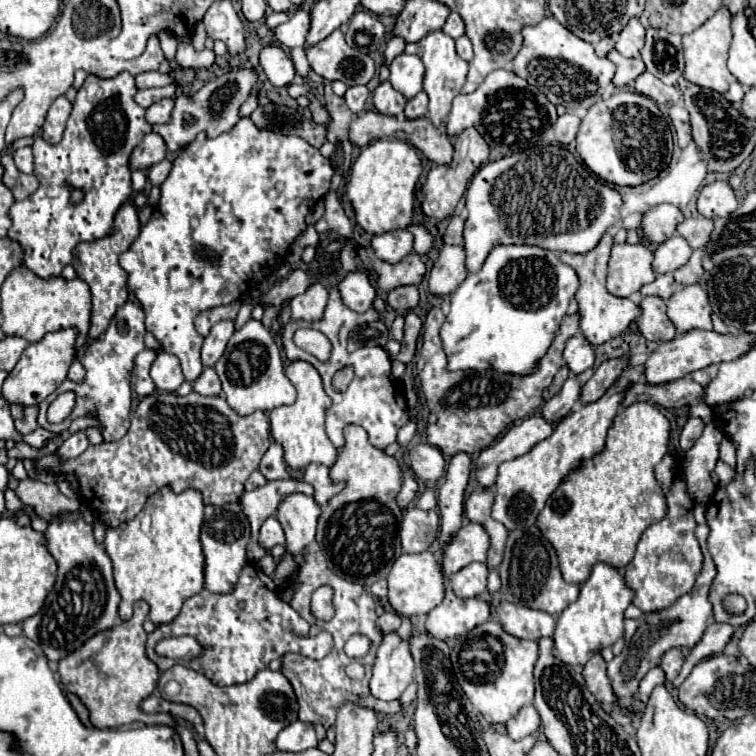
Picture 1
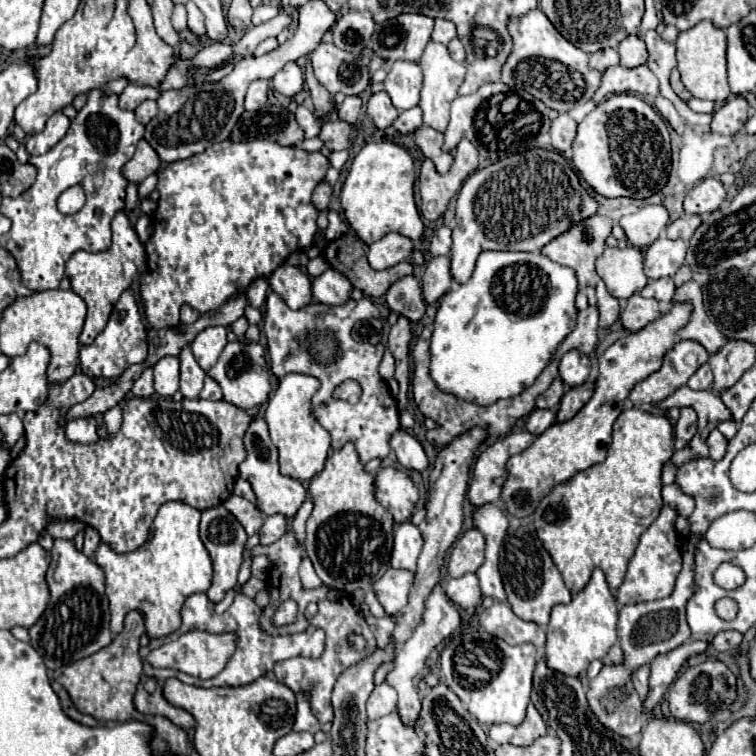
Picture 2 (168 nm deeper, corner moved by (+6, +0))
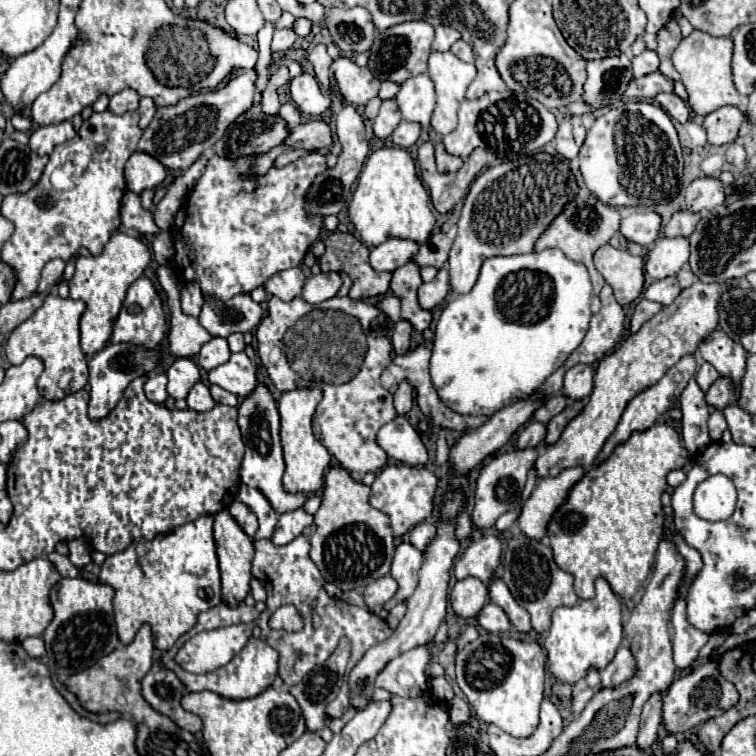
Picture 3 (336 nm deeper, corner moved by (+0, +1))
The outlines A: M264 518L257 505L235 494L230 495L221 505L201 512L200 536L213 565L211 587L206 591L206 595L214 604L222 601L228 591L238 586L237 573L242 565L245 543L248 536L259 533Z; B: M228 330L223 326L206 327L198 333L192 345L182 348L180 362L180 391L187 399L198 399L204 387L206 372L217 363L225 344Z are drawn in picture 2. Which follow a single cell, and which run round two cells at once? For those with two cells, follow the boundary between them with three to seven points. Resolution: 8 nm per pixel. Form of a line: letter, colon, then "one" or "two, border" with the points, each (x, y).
A: two, border (221, 504), (233, 515), (248, 535)
B: two, border (190, 346), (189, 348), (196, 363), (205, 372)

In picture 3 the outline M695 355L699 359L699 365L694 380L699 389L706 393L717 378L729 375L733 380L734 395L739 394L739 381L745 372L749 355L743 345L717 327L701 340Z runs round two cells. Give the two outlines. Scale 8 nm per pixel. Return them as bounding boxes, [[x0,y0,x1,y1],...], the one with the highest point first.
[[695,327,749,395],[694,361,720,393]]

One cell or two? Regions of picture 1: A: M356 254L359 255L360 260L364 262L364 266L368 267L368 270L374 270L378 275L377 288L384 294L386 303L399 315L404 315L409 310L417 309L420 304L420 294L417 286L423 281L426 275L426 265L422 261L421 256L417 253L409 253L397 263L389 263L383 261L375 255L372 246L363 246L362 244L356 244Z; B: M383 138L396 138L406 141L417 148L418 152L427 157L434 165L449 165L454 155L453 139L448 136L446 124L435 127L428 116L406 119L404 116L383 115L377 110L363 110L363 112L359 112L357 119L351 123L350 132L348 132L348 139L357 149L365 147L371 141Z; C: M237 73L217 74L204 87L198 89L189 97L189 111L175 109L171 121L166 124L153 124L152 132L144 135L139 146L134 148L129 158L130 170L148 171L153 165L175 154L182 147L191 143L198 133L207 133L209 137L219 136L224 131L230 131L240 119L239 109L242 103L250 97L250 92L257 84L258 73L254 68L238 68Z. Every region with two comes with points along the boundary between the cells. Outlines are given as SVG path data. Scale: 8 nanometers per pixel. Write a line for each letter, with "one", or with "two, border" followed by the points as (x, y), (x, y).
A: two, border (416, 286), (414, 284), (395, 286), (384, 294)
B: one
C: two, border (152, 132), (156, 132), (164, 140), (169, 153)

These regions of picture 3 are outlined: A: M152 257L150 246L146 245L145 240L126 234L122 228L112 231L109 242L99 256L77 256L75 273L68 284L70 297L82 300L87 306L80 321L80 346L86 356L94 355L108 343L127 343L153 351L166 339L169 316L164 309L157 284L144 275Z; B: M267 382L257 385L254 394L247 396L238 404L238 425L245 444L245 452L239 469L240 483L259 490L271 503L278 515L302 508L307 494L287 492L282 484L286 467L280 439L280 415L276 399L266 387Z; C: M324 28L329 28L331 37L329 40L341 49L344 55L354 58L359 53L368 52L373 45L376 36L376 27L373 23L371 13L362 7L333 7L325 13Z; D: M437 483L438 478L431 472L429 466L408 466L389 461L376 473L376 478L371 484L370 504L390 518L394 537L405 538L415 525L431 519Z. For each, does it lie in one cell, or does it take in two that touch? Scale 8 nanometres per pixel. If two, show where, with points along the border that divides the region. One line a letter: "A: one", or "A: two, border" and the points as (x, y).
A: two, border (143, 275), (126, 290), (125, 297), (112, 324), (108, 342)
B: one
C: one
D: one

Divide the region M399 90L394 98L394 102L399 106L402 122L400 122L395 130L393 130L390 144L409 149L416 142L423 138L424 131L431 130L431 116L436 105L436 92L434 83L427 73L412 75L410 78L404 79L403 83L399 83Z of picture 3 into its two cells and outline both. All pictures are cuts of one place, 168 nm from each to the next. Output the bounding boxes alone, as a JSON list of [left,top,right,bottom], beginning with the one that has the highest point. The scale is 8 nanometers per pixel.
[[394,73,436,131],[390,119,424,149]]

